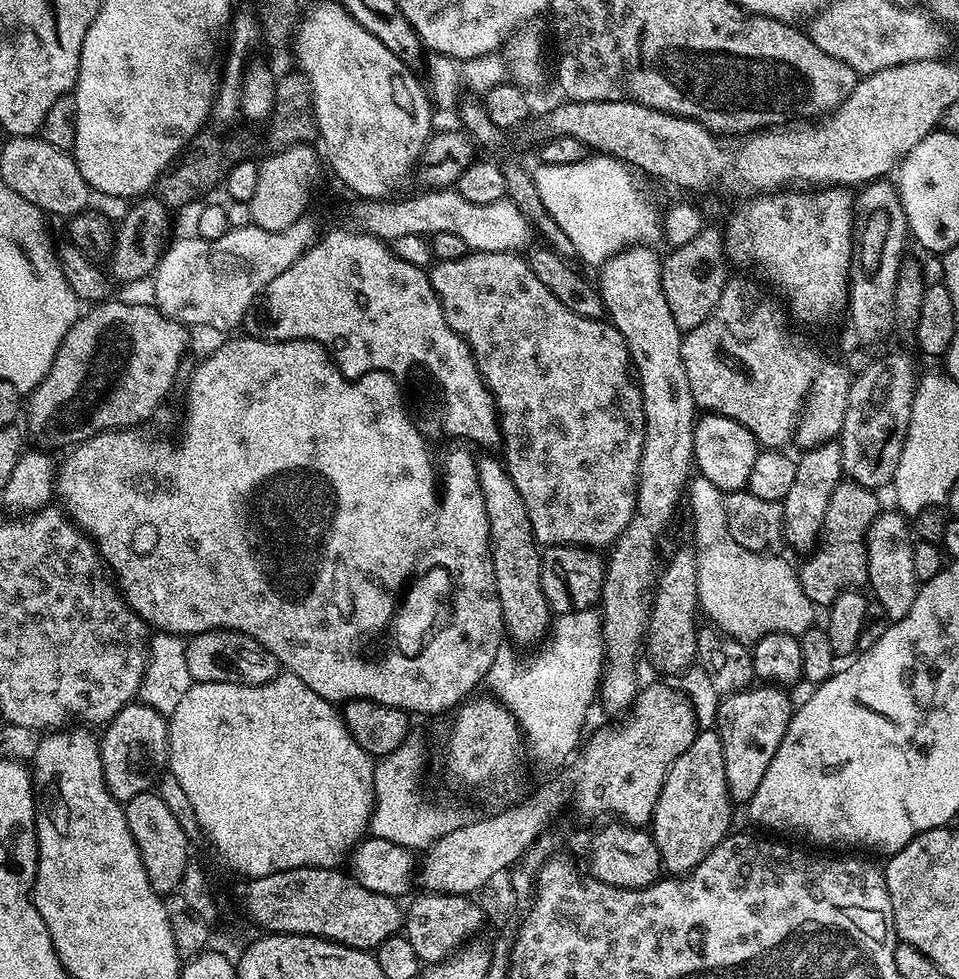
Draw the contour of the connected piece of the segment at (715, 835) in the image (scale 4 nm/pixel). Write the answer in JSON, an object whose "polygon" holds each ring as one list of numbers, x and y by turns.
{"polygon":[[697,731,686,754,672,763,654,806,650,821,652,841,658,846,663,871,668,874,691,874,734,828,734,801,728,795,720,733,711,731]]}

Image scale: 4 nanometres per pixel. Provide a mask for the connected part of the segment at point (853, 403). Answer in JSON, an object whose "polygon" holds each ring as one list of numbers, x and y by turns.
{"polygon":[[892,352,881,360,873,359,869,368,853,379,846,418,838,437,847,479,873,490,887,489,893,483,910,426,917,381,918,372,912,369,911,358,900,352]]}

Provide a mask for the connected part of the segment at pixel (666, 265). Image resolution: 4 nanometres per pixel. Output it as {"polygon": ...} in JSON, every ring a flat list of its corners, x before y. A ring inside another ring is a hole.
{"polygon":[[704,226,690,242,671,249,668,254,668,257,663,257,660,265,662,294,666,294,666,306,670,306,674,322,680,327,681,333,685,333,706,322,729,279,730,273,724,269,726,253,723,231,719,227]]}

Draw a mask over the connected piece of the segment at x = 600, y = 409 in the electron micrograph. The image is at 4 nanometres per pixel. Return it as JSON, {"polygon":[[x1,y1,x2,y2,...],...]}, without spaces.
{"polygon":[[474,252,454,261,439,261,430,268,432,285,436,297,440,299,442,314,446,322,458,335,468,342,472,357,480,371,484,385,492,392,496,403,496,414,500,422,500,444,504,468,510,474,522,502,526,502,526,514,530,514,530,526,537,545,571,544,593,550,604,550,616,543,616,539,626,530,636,509,636,483,640,477,640,459,644,449,644,398,640,395,637,381,630,375,630,357,624,335,603,319,591,320,574,314,542,282,534,270,530,270,527,259,515,252]]}

